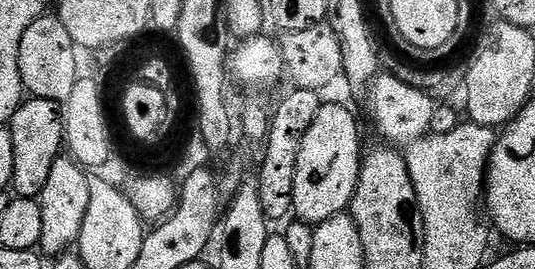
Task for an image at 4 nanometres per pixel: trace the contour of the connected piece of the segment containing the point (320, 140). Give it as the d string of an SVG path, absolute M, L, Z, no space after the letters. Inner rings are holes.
M324 102L301 141L301 153L297 153L297 177L293 177L294 218L321 225L329 217L344 214L357 189L360 162L359 123L354 113L339 103Z

